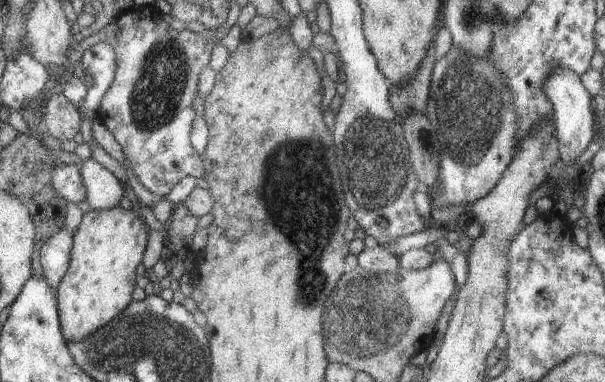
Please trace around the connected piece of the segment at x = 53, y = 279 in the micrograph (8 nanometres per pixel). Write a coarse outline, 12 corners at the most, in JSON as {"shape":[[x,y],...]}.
{"shape":[[72,233],[41,246],[42,278],[53,293],[67,271]]}

